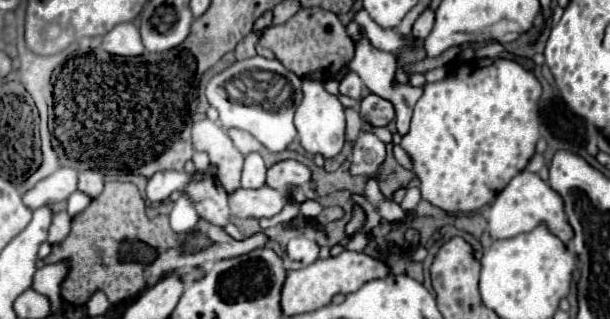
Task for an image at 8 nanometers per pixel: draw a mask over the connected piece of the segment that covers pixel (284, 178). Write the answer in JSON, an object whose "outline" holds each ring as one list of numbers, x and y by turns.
{"outline":[[282,160,268,168,266,184,270,188,290,188,310,182,310,170,296,160]]}

